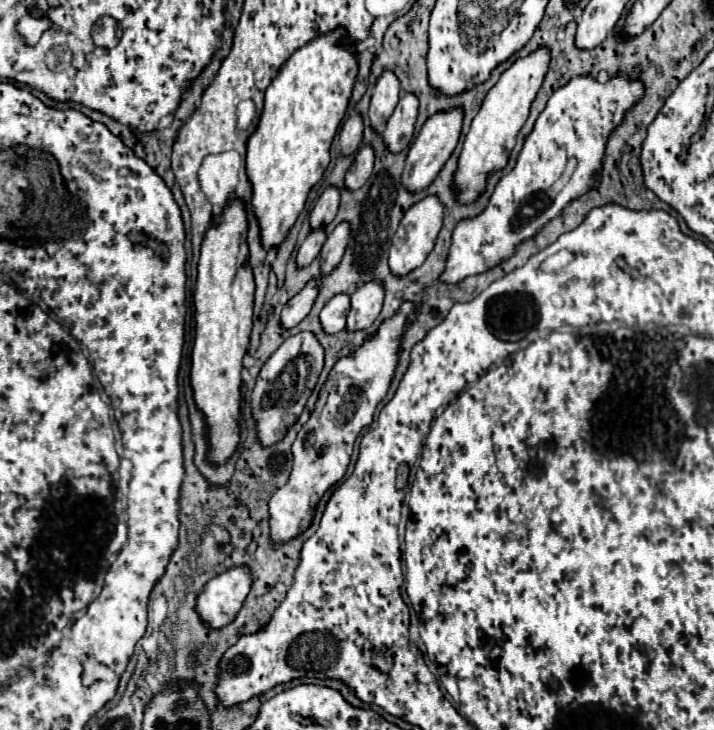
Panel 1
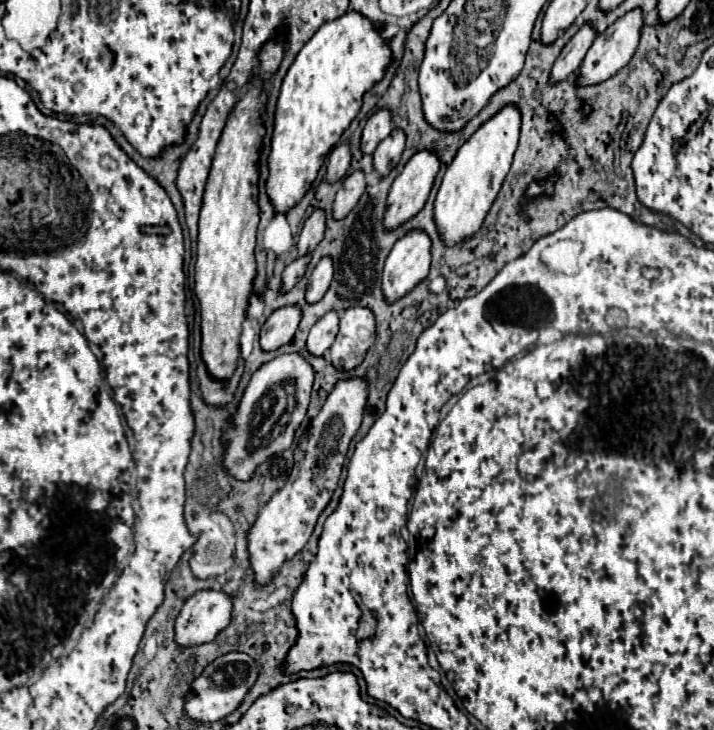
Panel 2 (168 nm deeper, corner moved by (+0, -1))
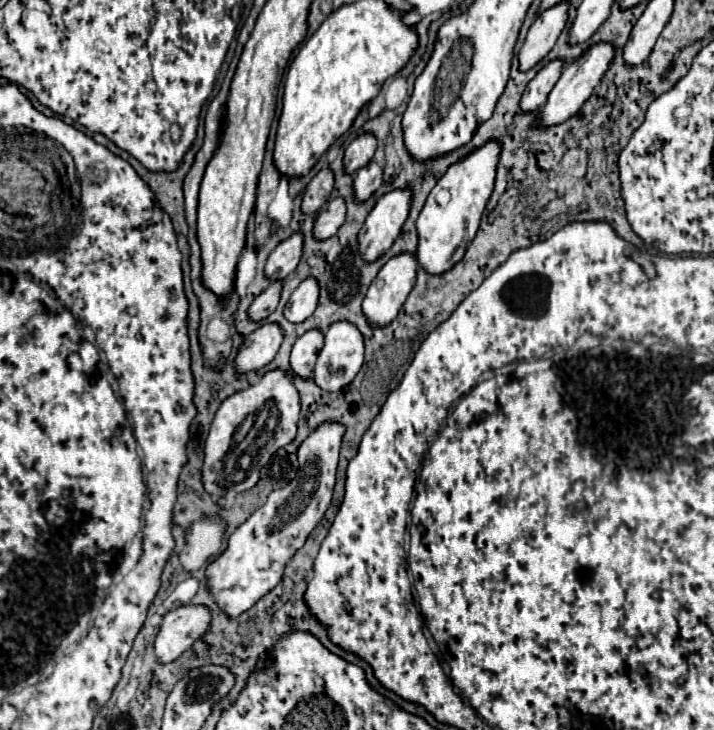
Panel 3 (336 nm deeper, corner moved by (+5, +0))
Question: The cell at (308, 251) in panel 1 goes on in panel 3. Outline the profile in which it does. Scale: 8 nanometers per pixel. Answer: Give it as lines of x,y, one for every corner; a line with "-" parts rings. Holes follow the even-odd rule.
273,281
273,283
251,303
251,307
249,307
249,311
247,311
249,319
255,321
255,323
261,323
263,319
267,319
267,317
275,311
275,307
277,307
277,303
279,303
279,293
281,293
281,281

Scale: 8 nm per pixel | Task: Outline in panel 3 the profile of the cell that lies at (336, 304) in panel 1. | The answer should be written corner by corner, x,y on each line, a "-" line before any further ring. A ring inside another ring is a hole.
311,329
307,333
303,333
291,351
291,371
303,379
309,379
313,375
315,369
315,361
317,361
317,353
321,351
321,337
323,333
317,329

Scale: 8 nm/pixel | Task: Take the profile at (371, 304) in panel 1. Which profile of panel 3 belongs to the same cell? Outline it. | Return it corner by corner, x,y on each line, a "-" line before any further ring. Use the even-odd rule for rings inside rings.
347,321
333,323
319,351
313,381
327,393
347,387
363,365
363,337

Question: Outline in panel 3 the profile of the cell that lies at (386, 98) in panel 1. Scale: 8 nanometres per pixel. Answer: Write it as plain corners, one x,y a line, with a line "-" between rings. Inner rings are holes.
361,135
357,137
347,149
345,149
345,157
343,157
343,167
347,175
355,175
361,167
365,167
371,159
373,153
377,149
377,139
369,137
369,135

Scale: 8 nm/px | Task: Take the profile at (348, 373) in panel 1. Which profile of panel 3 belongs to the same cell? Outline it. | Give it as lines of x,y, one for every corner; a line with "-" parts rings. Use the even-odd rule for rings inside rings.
325,423
317,427
299,447
299,473
283,489
273,491
267,503
257,509
241,527
229,537
229,547
211,561
205,569
207,587
219,609
235,619
251,609
263,595
267,595
283,577
287,561
303,547
309,533
325,515
335,487
335,471
339,459
339,445
343,437
341,425

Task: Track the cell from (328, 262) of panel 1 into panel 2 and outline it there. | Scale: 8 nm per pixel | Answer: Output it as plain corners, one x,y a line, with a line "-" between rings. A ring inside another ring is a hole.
324,256
316,264
316,268
314,268
312,276
310,276
310,282
308,282
308,288
306,288
306,300
308,302
318,302
322,298
322,294
328,290
330,282
332,282
332,272
334,272
332,258

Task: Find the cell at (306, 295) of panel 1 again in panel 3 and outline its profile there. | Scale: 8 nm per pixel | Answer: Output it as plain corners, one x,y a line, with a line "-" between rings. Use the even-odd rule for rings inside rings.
265,323
257,331
249,333
235,357
235,371
239,375
247,375
251,371
259,371
261,367
269,365
281,347
283,333
279,325

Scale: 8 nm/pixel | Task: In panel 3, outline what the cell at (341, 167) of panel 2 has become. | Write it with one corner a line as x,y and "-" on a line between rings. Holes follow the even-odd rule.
325,167
305,187
303,201
301,201
301,211
305,215
315,215
329,201
331,189
333,189
333,173
331,173
329,167

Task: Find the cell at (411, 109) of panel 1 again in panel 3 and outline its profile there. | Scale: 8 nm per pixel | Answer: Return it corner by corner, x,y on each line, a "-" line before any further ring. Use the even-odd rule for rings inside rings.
369,163
363,169
359,169
353,177
353,191
355,191
355,201
363,203
367,201
379,187
383,181
383,173
381,173
381,165
377,163

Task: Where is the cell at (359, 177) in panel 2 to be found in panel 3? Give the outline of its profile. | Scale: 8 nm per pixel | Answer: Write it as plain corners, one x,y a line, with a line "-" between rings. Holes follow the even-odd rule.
339,197
327,201
327,207
321,209
321,213
315,219
313,237
317,241
333,237
337,233
337,229
343,225
343,221
345,221
345,203

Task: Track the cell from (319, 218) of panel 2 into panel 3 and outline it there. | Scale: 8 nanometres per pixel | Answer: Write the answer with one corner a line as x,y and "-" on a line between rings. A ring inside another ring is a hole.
293,233
289,239
281,241
267,257
265,277
269,281
281,281
287,275
291,275
301,261
301,249
303,249
301,233

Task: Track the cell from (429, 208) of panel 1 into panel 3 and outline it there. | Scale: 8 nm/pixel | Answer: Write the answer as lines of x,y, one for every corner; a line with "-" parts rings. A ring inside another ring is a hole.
403,253
387,261
363,299
363,315
375,329
387,327
403,307
409,289
413,289
417,261
413,255

